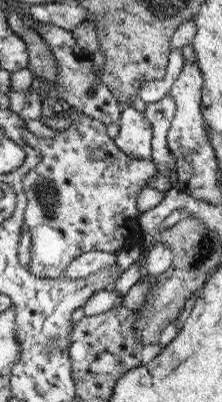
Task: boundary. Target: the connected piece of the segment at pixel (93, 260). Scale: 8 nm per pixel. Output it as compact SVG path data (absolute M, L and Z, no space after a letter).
M90 251L75 258L64 270L65 273L61 277L69 278L69 280L83 280L101 269L111 269L116 263L115 253Z

